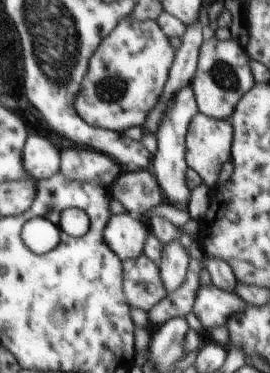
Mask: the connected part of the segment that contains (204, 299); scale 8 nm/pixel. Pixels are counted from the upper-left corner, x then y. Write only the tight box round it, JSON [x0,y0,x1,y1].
[192,285,248,330]

